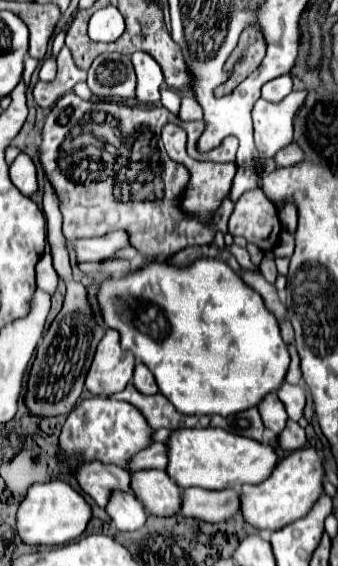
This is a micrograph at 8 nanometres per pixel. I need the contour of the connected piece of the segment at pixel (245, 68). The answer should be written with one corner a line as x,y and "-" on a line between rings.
250,26
248,30
244,30
236,50
230,54
230,58
224,64
224,70
232,72
232,78
228,78
224,84
216,88
216,96
230,94
234,86
238,86
260,66
262,58
264,58
264,38
260,30
256,30
256,26

